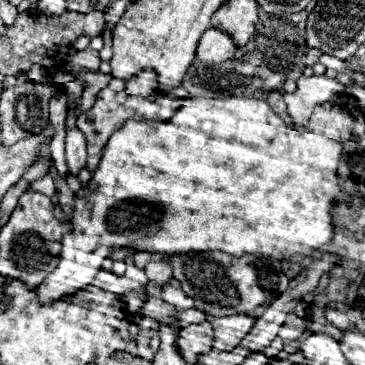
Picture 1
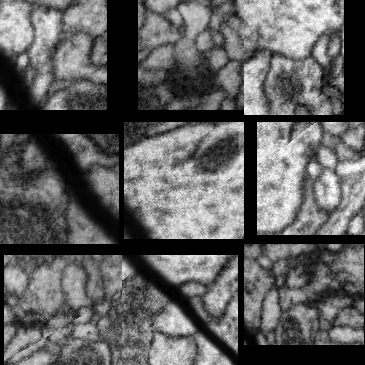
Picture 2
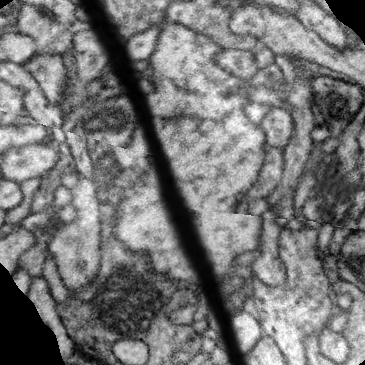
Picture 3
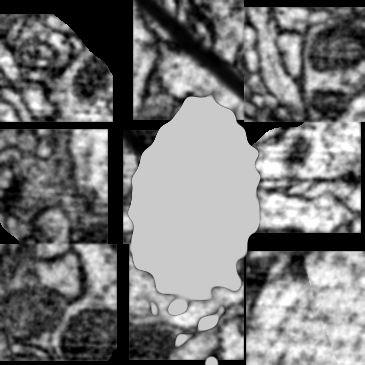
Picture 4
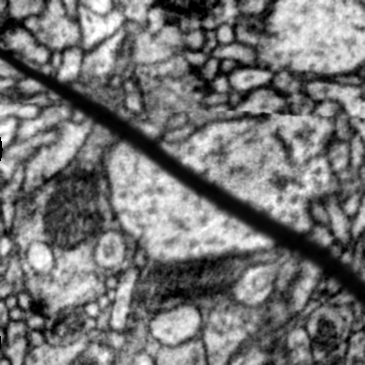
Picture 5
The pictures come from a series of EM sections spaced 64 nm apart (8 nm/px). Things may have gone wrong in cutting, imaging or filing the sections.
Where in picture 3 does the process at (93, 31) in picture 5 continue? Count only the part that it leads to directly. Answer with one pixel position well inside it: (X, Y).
(49, 70)

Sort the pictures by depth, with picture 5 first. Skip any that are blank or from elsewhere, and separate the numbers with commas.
5, 3, 2, 1, 4

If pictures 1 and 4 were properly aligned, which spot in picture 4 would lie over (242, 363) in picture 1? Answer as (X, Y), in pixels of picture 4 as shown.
(258, 47)

